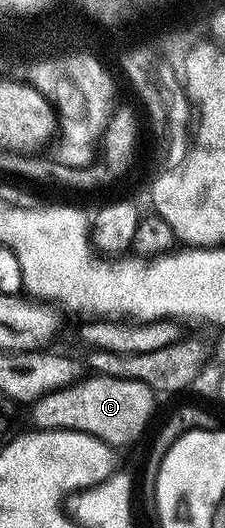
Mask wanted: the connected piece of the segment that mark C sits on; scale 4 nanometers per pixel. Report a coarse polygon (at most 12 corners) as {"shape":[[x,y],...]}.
{"shape":[[91,374],[29,408],[39,431],[134,443],[156,392]]}

